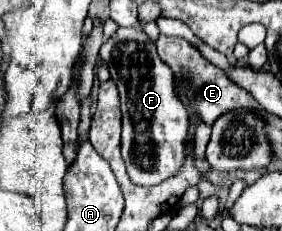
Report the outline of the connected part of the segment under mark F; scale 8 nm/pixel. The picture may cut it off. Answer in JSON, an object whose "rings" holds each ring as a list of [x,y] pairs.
{"rings":[[[119,26],[111,38],[105,38],[99,58],[109,66],[111,80],[121,94],[121,150],[129,178],[141,186],[161,184],[165,178],[179,172],[185,158],[185,138],[189,128],[189,114],[175,94],[175,76],[159,58],[155,42],[139,26]]]}

